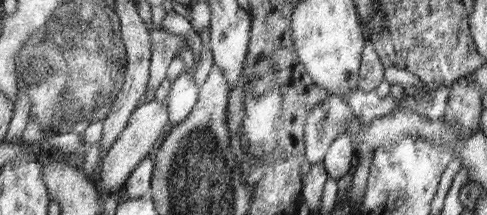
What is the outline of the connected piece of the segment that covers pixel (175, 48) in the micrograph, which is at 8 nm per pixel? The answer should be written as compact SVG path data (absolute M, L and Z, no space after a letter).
M150 30L152 57L150 60L150 75L148 89L157 90L166 78L166 73L173 58L178 56L184 42L181 37L176 37L167 31Z

